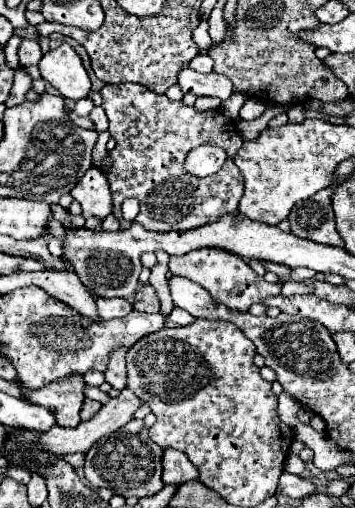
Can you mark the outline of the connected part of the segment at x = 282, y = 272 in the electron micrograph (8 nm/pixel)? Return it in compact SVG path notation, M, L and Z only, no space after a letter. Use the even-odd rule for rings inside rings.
M261 261L261 263L263 263L263 267L265 267L265 271L275 273L281 281L289 281L289 279L291 279L293 269L289 269L287 265L277 265L277 263L271 263L271 261Z

